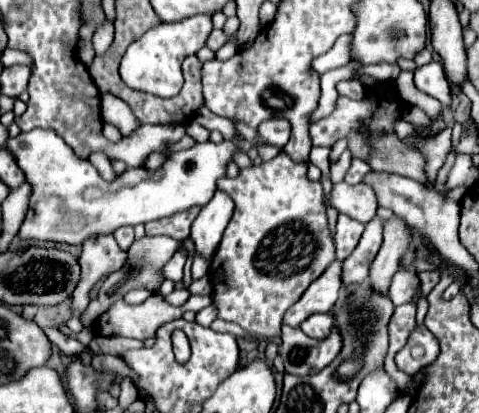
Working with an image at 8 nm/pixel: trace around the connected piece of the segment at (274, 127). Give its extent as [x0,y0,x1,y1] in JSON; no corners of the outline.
[259,121,289,149]

